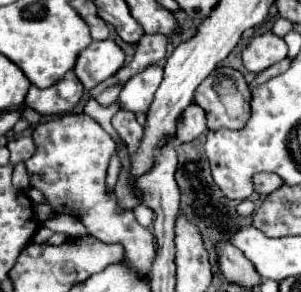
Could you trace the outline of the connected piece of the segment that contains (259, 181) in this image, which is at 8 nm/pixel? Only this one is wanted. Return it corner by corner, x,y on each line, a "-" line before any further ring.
258,172
258,174
254,174
252,182
254,182
254,192
258,192
262,196
266,196
282,186
282,180
272,172

